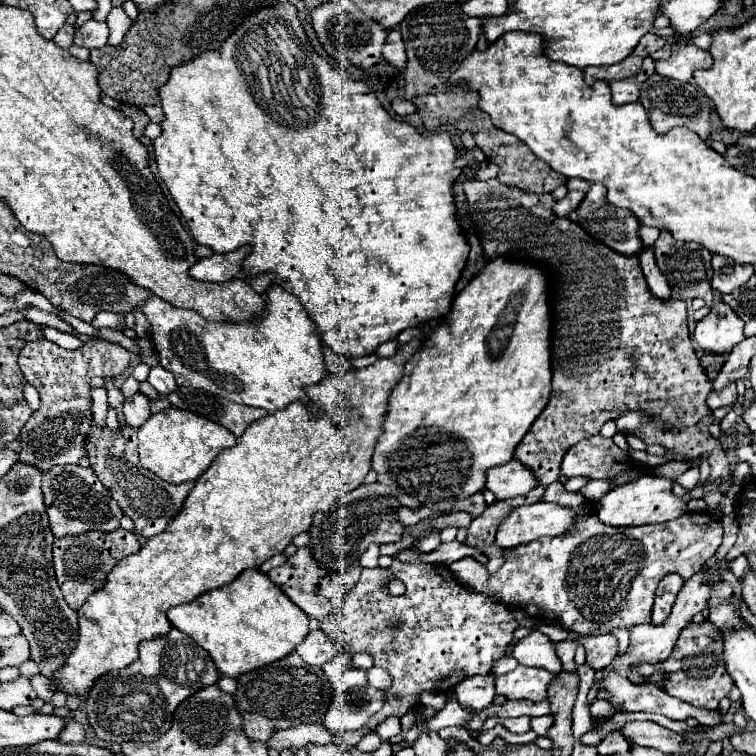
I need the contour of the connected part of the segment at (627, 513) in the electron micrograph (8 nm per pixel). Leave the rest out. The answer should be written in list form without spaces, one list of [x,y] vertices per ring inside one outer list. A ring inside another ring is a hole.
[[[640,476],[628,484],[612,488],[598,502],[598,518],[608,526],[642,526],[668,522],[686,512],[686,502],[672,494],[674,480],[660,476]]]

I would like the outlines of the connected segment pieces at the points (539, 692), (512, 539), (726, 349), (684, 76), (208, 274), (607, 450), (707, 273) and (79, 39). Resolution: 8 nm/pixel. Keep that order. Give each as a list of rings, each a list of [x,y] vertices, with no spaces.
[[[518,666],[516,670],[496,676],[496,694],[506,696],[508,700],[530,700],[542,702],[546,698],[548,684],[556,678],[554,672],[540,668]]]
[[[538,502],[532,506],[516,508],[498,530],[498,546],[512,548],[516,544],[528,544],[540,536],[562,536],[576,528],[576,510],[560,504]]]
[[[716,302],[710,312],[696,324],[694,340],[706,352],[730,354],[730,350],[744,338],[744,322],[728,308],[726,302]]]
[[[686,44],[686,46],[680,46],[678,50],[674,50],[668,60],[658,60],[656,74],[664,76],[664,78],[674,78],[678,82],[690,82],[694,70],[710,68],[710,66],[712,66],[710,52],[700,50],[694,44]]]
[[[242,246],[228,254],[212,254],[208,258],[198,260],[188,270],[188,274],[194,280],[202,280],[202,282],[228,282],[242,272],[242,262],[248,254],[250,254],[248,246]]]
[[[588,436],[584,440],[580,440],[576,446],[572,446],[564,460],[562,460],[562,474],[570,476],[584,476],[588,480],[614,480],[620,474],[626,474],[632,470],[630,464],[630,454],[626,450],[620,450],[612,440],[604,438],[604,436]]]
[[[662,230],[660,232],[660,238],[654,244],[654,254],[656,254],[658,268],[668,278],[668,284],[676,292],[678,298],[682,298],[682,300],[702,298],[708,306],[712,306],[712,300],[714,300],[712,286],[710,286],[710,280],[712,280],[710,258],[712,258],[712,254],[704,246],[700,246],[696,242],[680,242],[680,240],[674,240],[668,230]]]
[[[88,20],[74,34],[74,44],[86,46],[90,50],[106,46],[106,40],[108,40],[108,26],[106,26],[106,22],[96,22],[96,20]]]

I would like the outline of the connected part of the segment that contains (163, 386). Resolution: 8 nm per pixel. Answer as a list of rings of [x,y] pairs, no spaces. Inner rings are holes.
[[[156,366],[156,368],[150,370],[148,382],[150,382],[150,386],[154,386],[154,390],[160,396],[166,396],[166,394],[170,394],[170,392],[174,392],[178,388],[172,372],[166,372],[162,366]]]

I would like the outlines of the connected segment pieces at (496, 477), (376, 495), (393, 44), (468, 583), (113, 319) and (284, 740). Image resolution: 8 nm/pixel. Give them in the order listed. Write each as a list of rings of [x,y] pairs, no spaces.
[[[510,460],[508,464],[490,468],[486,472],[486,488],[496,496],[496,500],[506,500],[526,494],[534,486],[536,486],[534,474],[518,460]]]
[[[362,484],[356,490],[344,494],[328,512],[316,512],[310,534],[310,552],[320,568],[328,568],[328,572],[344,572],[358,564],[360,556],[366,552],[370,544],[390,544],[400,542],[404,534],[404,526],[400,524],[396,510],[402,504],[384,488],[384,484]]]
[[[390,30],[386,44],[384,44],[384,60],[390,62],[394,68],[404,70],[406,68],[406,50],[404,50],[404,40],[398,30]]]
[[[466,556],[466,558],[460,558],[454,564],[450,564],[450,570],[468,590],[484,594],[484,584],[488,582],[490,574],[482,562]]]
[[[100,312],[100,314],[96,314],[92,326],[94,328],[114,328],[114,330],[124,330],[126,328],[124,318],[114,314],[114,312]]]
[[[302,724],[302,726],[292,728],[292,730],[276,732],[266,742],[266,746],[282,750],[282,748],[302,748],[302,746],[306,746],[310,742],[316,742],[316,744],[332,742],[332,734],[320,724]]]

